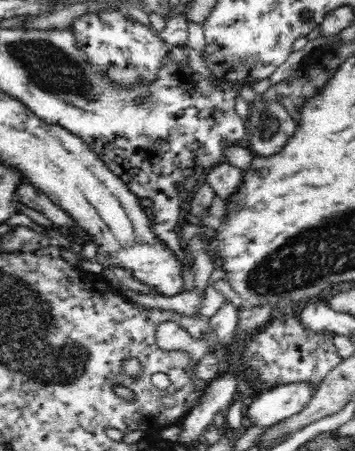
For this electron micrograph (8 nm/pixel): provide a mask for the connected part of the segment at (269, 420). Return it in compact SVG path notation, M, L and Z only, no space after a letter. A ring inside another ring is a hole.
M290 384L263 391L249 405L245 427L270 428L300 413L313 398L315 389L308 384Z

